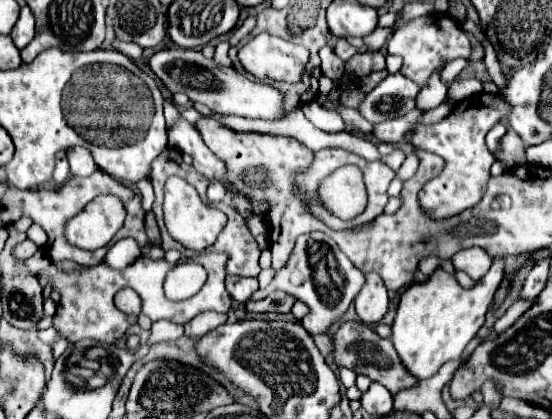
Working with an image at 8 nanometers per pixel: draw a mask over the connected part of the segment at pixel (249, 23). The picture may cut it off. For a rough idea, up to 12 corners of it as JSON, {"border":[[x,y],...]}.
{"border":[[248,16],[230,36],[236,46],[256,28],[256,16]]}

